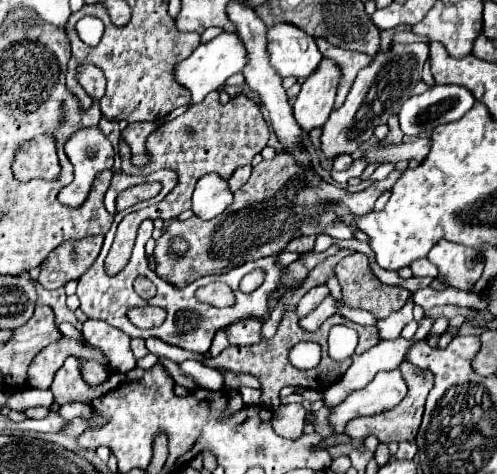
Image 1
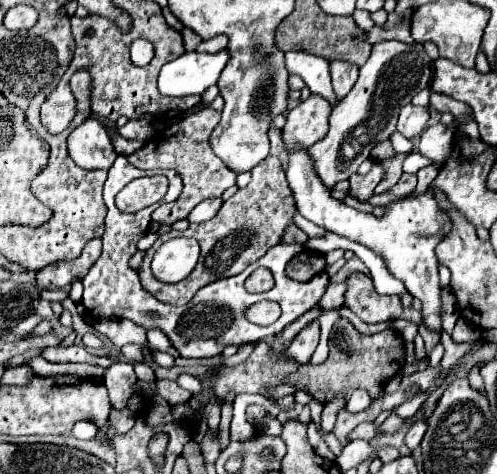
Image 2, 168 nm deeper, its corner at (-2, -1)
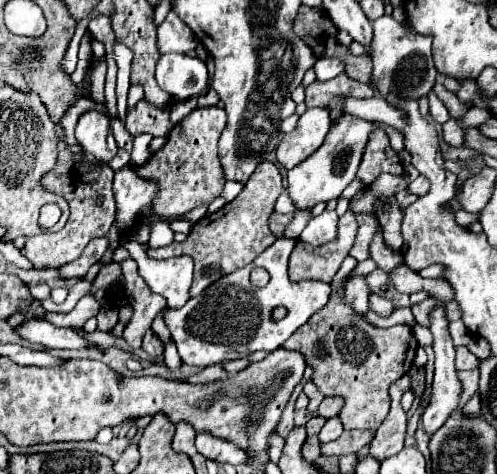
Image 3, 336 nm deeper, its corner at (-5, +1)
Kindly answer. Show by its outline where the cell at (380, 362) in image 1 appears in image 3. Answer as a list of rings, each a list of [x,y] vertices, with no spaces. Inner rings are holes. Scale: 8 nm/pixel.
[[[328,419],[326,421],[326,425],[322,427],[322,431],[320,431],[320,441],[322,443],[328,443],[328,441],[334,441],[334,439],[338,439],[340,437],[340,433],[342,433],[344,429],[342,429],[342,423],[338,421],[338,419]]]

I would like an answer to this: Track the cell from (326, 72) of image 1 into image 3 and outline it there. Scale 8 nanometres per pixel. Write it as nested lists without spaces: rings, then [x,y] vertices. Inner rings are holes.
[[[308,109],[300,115],[292,133],[286,133],[276,149],[276,159],[284,169],[292,169],[310,157],[330,131],[330,113],[326,109]]]

